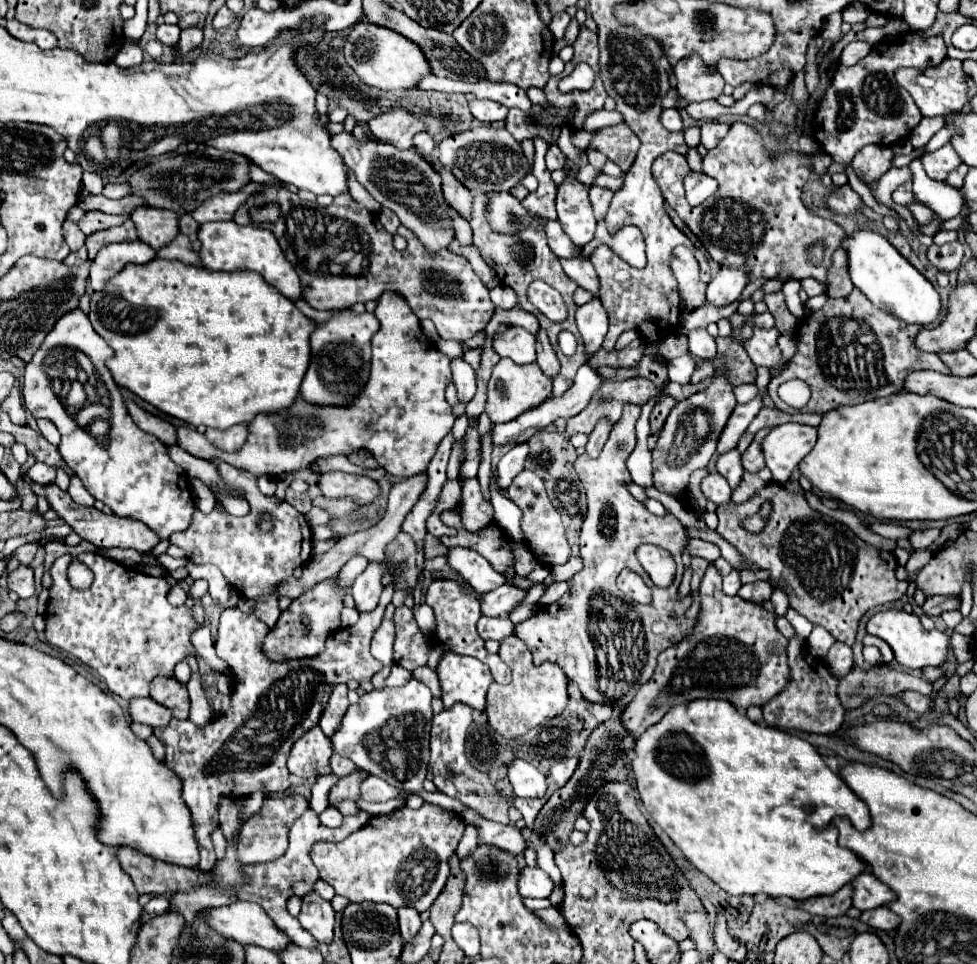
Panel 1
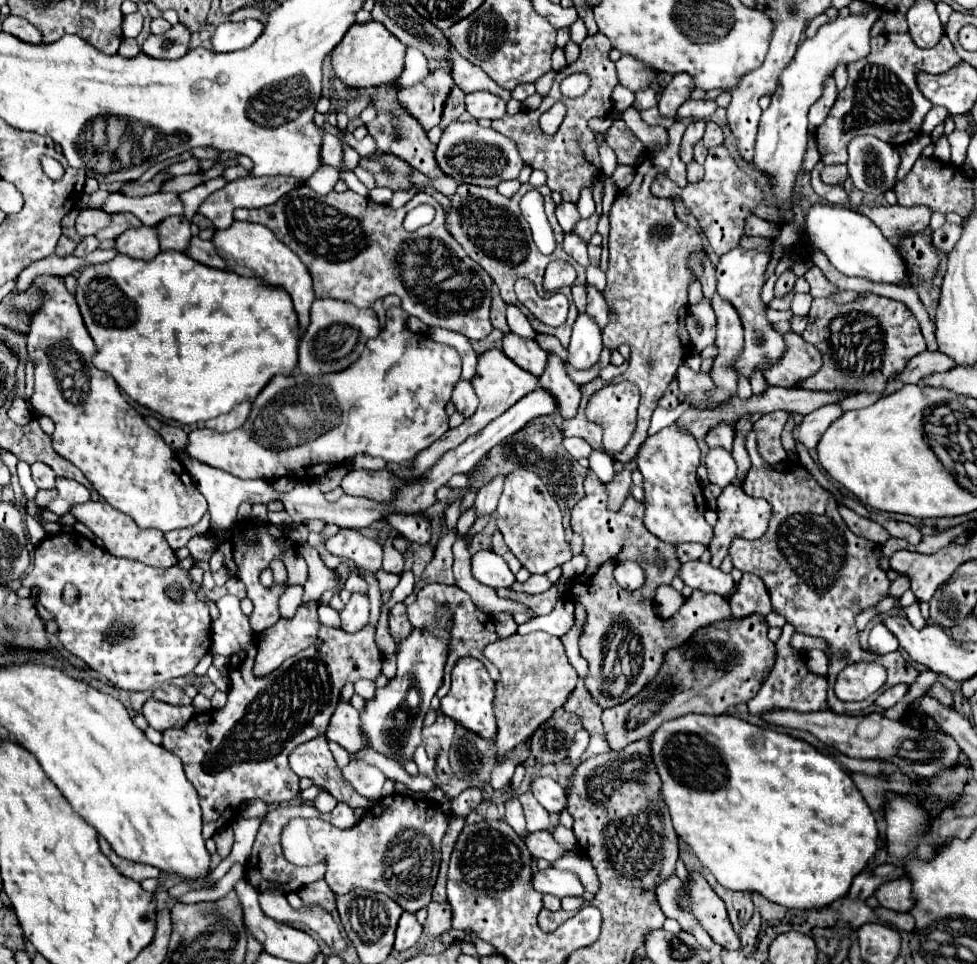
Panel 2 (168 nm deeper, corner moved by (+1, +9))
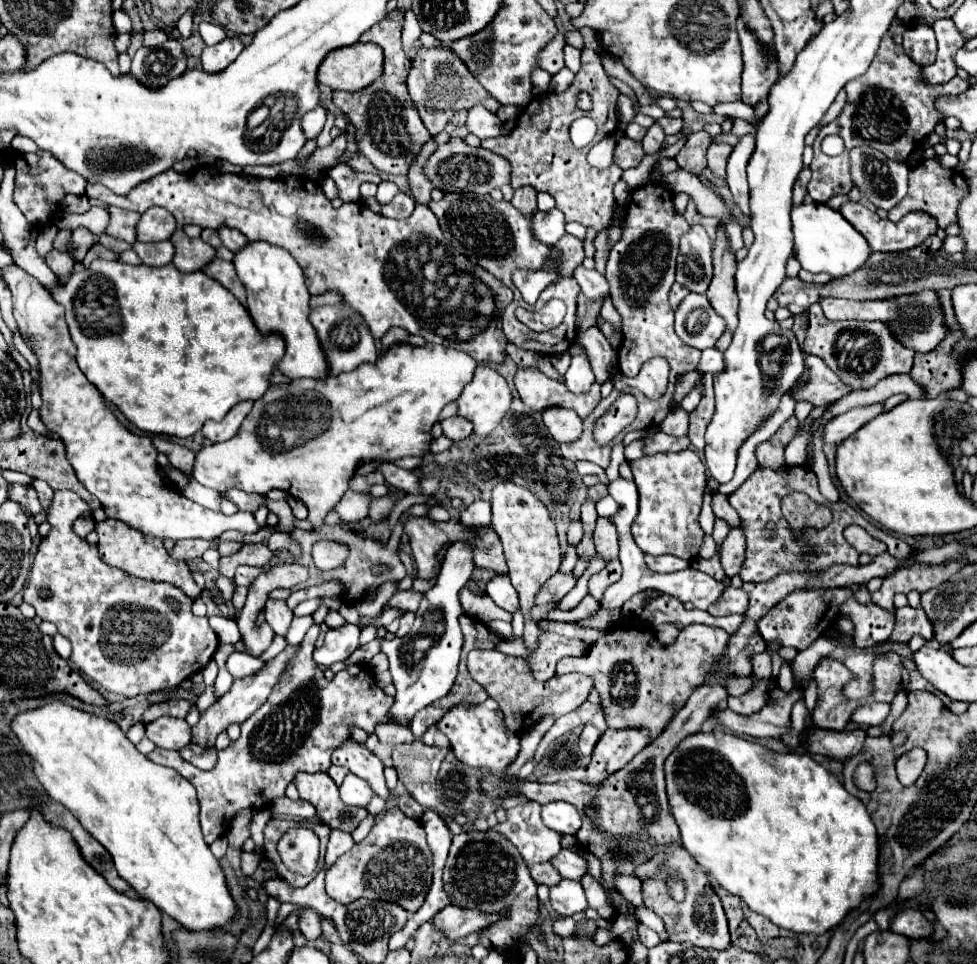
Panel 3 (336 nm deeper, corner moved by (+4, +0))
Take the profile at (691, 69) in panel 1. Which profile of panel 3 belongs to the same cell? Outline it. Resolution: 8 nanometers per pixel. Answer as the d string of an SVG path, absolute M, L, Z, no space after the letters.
M654 123L654 125L648 129L648 133L646 133L644 141L642 141L644 153L646 153L646 155L656 155L656 153L662 149L662 145L664 145L664 131L662 131L662 127L660 127L658 123Z

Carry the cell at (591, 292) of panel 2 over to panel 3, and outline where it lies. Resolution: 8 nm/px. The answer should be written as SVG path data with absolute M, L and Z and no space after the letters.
M590 327L586 333L582 333L578 343L588 353L596 383L604 385L610 379L610 373L616 365L616 351L612 349L612 345L608 343L608 339L602 335L598 327Z

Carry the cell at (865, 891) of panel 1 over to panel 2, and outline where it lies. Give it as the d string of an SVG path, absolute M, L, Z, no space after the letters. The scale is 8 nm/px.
M907 878L887 880L875 890L875 896L881 906L887 906L897 912L907 912L915 902L911 896L911 882Z

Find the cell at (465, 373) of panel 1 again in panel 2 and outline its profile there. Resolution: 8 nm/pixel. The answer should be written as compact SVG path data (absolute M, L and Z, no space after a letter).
M463 378L457 382L451 400L455 402L455 408L457 408L465 418L473 416L475 410L477 410L477 404L479 404L479 400L477 400L477 396L475 396L475 390L473 390L471 382L469 382L469 380L463 380Z

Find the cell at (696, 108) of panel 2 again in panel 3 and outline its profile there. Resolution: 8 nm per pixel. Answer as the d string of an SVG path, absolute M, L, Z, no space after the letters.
M662 117L658 123L666 135L676 135L680 133L680 127L682 127L682 119L672 119L672 117Z

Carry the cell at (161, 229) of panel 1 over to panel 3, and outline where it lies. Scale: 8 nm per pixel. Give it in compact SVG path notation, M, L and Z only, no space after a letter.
M176 231L172 235L172 243L176 245L176 257L174 257L174 265L182 271L182 273L194 273L194 271L202 271L214 257L216 257L216 249L210 247L206 241L202 239L190 239L184 231Z

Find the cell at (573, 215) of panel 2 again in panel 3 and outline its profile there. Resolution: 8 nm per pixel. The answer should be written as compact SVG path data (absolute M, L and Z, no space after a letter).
M558 209L532 217L532 235L544 245L554 245L564 235L564 215Z

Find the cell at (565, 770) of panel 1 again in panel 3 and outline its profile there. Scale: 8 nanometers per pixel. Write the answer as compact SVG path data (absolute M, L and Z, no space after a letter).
M586 725L586 727L584 727L584 731L582 731L582 735L580 735L580 741L578 741L580 753L582 753L584 757L590 757L590 755L592 755L592 749L594 749L594 745L598 743L600 735L602 735L602 733L600 733L596 727L592 727L592 725Z

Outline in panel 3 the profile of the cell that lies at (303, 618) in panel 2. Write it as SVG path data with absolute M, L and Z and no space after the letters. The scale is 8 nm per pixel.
M288 645L278 657L274 657L272 661L268 661L266 667L264 667L260 673L254 673L254 675L246 677L246 679L234 679L232 687L230 687L214 705L210 705L210 707L200 715L198 725L192 729L192 743L200 745L200 747L214 747L214 741L216 741L216 737L218 737L222 731L226 731L232 723L238 723L238 725L244 723L256 709L260 709L260 705L268 699L272 687L274 687L276 681L280 679L280 673L284 673L284 669L286 669L288 661L292 659L292 655L296 653L296 649L298 649L298 647Z

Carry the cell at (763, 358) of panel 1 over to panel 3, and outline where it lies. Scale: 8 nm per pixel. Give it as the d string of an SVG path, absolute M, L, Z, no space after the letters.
M808 355L806 367L810 369L810 381L804 387L798 385L796 389L798 401L810 401L812 405L828 407L852 391L846 383L842 383L836 377L832 369L828 369L828 365L824 365L824 361L820 361L820 357Z

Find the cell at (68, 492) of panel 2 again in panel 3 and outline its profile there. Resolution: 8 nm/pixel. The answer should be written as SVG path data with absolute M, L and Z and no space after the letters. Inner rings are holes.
M74 491L54 493L54 503L48 513L48 523L52 525L52 529L42 539L34 557L30 579L24 591L24 601L36 609L36 615L42 621L50 621L58 627L58 633L62 633L72 643L72 665L78 671L86 673L94 683L102 685L106 691L124 697L136 697L162 689L174 689L180 681L192 677L206 667L206 663L218 649L218 637L210 629L206 617L196 617L190 611L192 601L184 597L184 593L174 585L154 581L140 583L140 579L100 561L98 549L90 545L84 537L78 537L72 529L72 523L86 511L92 511L90 505L82 501ZM40 587L48 587L52 591L52 597L40 599ZM168 599L178 601L176 611L168 605Z

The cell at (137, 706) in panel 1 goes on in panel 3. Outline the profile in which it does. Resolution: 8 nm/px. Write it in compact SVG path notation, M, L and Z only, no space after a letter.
M160 717L152 725L146 725L146 737L162 749L182 749L190 743L190 725L184 719Z

